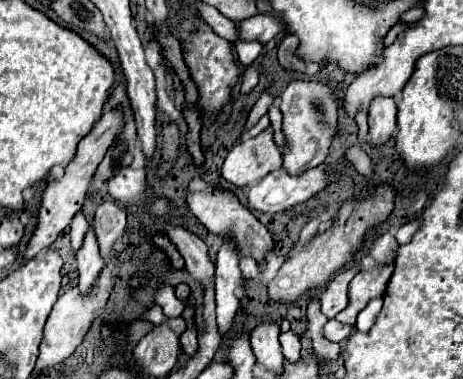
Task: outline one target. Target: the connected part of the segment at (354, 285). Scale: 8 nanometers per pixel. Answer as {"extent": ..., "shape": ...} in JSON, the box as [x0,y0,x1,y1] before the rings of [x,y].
{"extent":[336,264,394,324],"shape":[[[384,264],[376,266],[370,272],[358,272],[350,282],[350,306],[344,308],[340,314],[336,314],[336,320],[342,324],[356,324],[358,312],[372,300],[384,294],[384,288],[388,284],[388,278],[392,276],[394,266]]]}

